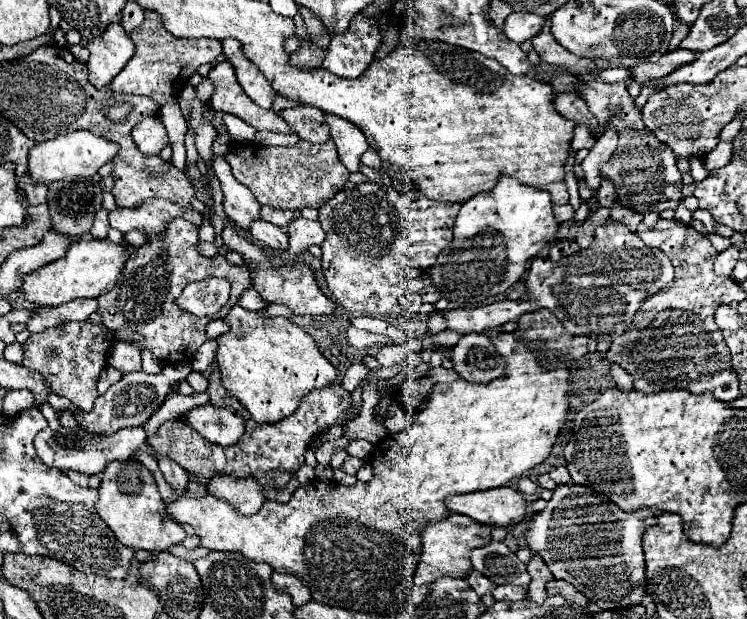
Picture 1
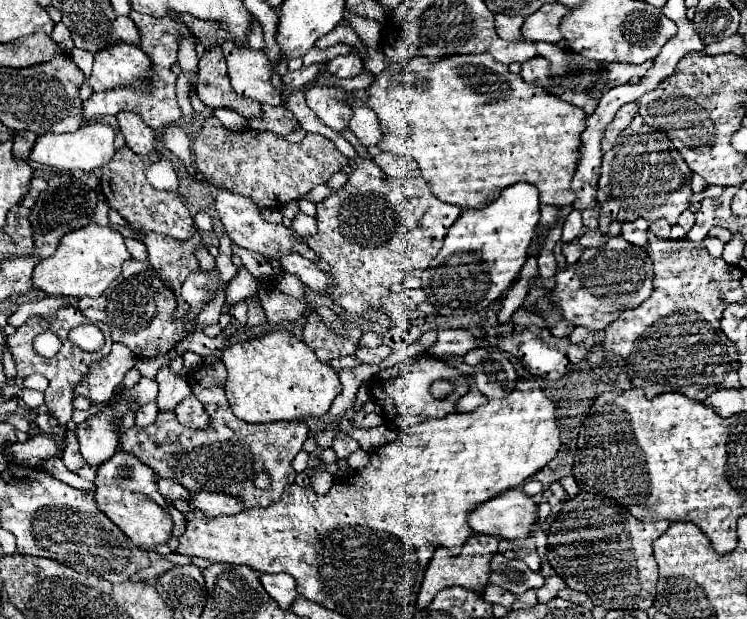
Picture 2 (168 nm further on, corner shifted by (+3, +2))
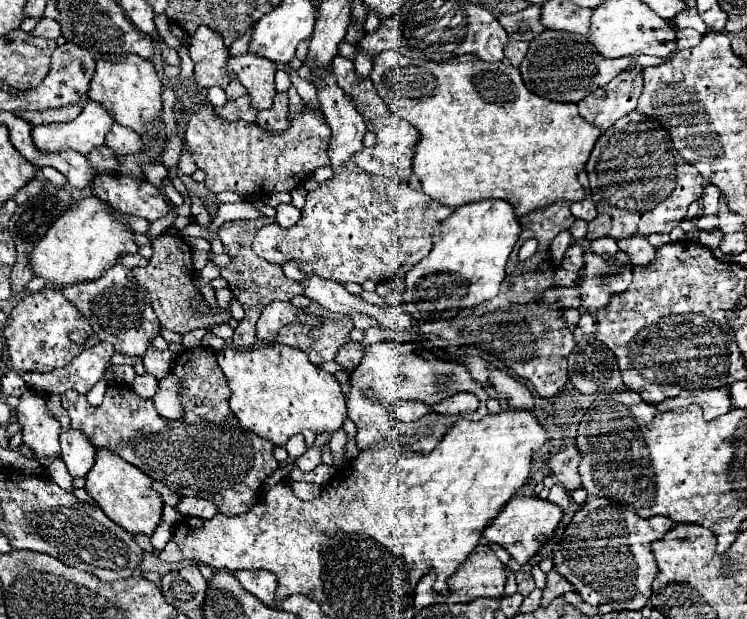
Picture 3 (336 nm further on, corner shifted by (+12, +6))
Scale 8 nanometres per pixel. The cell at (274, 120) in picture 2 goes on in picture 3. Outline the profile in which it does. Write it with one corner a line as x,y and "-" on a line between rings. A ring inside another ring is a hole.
248,94
240,96
238,100
228,100
222,108
214,108
214,114
224,118
224,120
246,120
246,122
254,122
256,120
256,110
250,106
248,102

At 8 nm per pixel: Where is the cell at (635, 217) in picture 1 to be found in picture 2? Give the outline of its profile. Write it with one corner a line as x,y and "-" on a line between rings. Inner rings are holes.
637,218
633,222
621,222
621,236
635,246
647,246
647,236
645,236
647,228
649,222
645,218

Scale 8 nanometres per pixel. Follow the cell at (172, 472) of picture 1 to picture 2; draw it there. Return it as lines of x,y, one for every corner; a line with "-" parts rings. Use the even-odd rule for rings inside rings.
159,478
157,484
159,484
159,492
161,492
167,500
171,500
171,502
175,502
177,498
183,498
183,500
189,500
189,498
191,498
191,494
187,492
187,488
183,488
183,486
181,486
179,482
175,482
173,478

